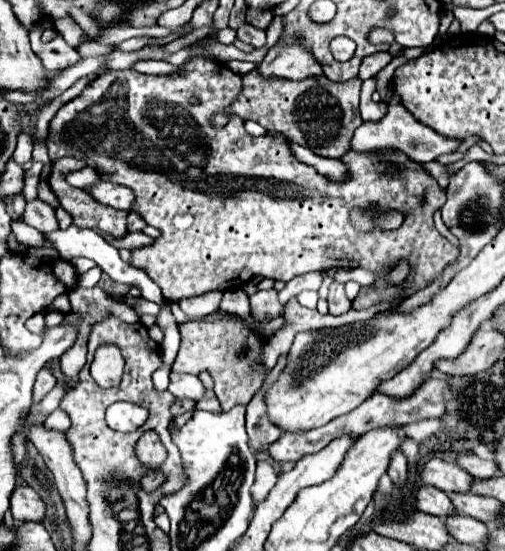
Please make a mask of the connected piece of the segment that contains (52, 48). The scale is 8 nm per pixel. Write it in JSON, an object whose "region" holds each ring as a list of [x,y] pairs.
{"region":[[[36,22],[30,28],[30,44],[32,44],[32,52],[36,56],[40,56],[42,64],[44,64],[44,68],[48,72],[58,74],[58,72],[66,70],[68,66],[72,66],[72,64],[76,64],[80,60],[80,54],[65,42],[60,33],[50,43],[40,42],[40,36],[42,36],[42,28]]]}

